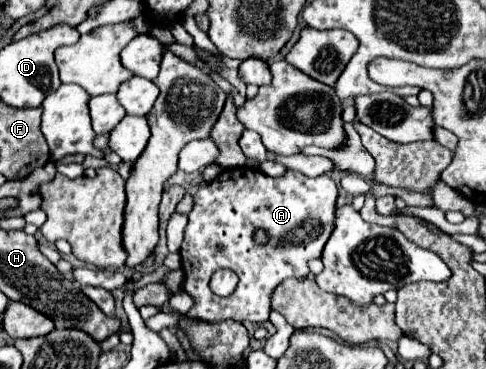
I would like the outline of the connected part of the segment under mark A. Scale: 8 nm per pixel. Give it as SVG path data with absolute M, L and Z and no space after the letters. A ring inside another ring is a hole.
M250 167L220 171L220 175L212 183L200 187L194 193L194 209L188 215L188 227L180 247L182 271L184 271L182 289L194 299L194 305L186 313L186 317L206 323L234 319L240 323L250 321L256 325L264 325L270 315L270 295L274 287L278 287L278 283L282 283L288 277L306 277L310 273L308 261L322 255L322 249L334 229L336 197L338 197L338 187L328 175L310 179L300 171L288 169L280 177L268 177L262 171ZM258 229L268 233L270 237L268 243L264 245L254 243L254 233ZM218 269L232 269L238 275L238 287L228 297L218 297L216 293L210 291L208 285L210 277Z

